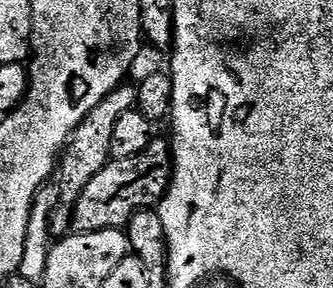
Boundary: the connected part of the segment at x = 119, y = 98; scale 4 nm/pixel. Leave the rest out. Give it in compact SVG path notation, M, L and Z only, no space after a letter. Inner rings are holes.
M124 82L119 87L113 89L93 110L89 110L86 118L79 123L77 130L68 140L66 148L61 153L61 159L57 165L57 181L59 180L59 208L51 216L51 228L55 234L63 234L71 228L71 217L73 215L77 198L105 170L105 166L110 164L111 143L113 142L113 126L117 126L117 121L121 119L121 114L132 111L139 102L139 89L134 83Z

